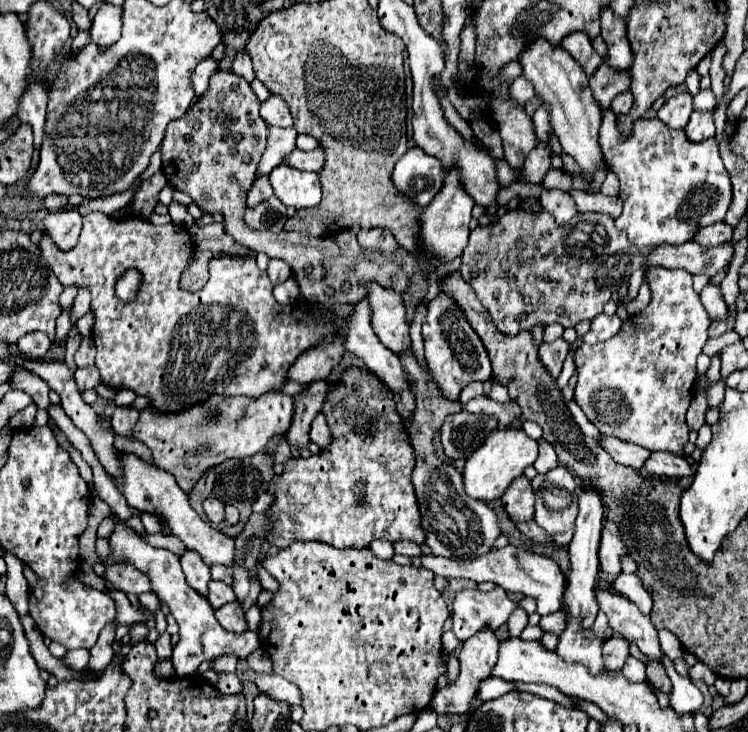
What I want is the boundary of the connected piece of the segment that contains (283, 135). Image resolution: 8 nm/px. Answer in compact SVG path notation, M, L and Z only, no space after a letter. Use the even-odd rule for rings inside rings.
M269 128L267 150L261 156L261 166L257 168L259 174L269 174L275 166L279 166L283 158L297 148L295 140L297 132L293 128Z

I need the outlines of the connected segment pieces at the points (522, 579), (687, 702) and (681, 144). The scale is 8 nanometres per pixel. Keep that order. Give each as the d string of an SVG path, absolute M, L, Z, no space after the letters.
M503 546L499 550L491 550L471 562L455 562L443 556L435 556L435 554L421 554L419 562L423 568L439 574L439 576L451 576L451 578L469 578L475 582L495 582L497 586L501 586L507 592L517 592L523 596L531 596L537 602L537 612L541 616L557 612L561 606L561 594L563 594L563 586L565 586L565 576L559 568L559 564L545 554L535 554L517 546Z
M663 656L663 666L667 670L667 676L671 678L671 692L669 692L671 708L677 714L699 712L699 708L703 704L703 694L693 684L693 680L689 676L681 676L667 656Z
M603 112L603 126L601 126L601 148L605 154L605 164L619 176L621 192L619 198L623 200L623 214L615 220L617 230L627 232L627 238L633 246L639 248L641 256L649 256L653 248L659 246L681 246L695 238L697 230L711 226L725 218L731 206L731 178L725 170L719 148L715 138L705 142L691 142L685 136L685 130L673 130L663 124L659 118L639 118L635 130L629 138L623 138L615 124L615 112Z

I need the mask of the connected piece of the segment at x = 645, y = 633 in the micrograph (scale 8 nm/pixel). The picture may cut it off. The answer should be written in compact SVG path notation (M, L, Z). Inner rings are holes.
M595 590L595 596L601 612L609 618L609 626L613 632L623 634L649 658L661 660L663 652L659 646L657 628L653 626L649 616L641 614L629 598L613 590Z

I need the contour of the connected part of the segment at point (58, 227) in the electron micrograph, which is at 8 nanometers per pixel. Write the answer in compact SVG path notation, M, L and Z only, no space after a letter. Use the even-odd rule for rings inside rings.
M77 208L49 212L45 216L45 232L49 232L53 242L61 246L61 250L69 250L77 244L81 232L81 220L83 216L79 214Z

